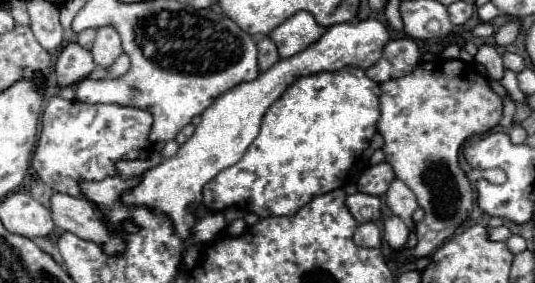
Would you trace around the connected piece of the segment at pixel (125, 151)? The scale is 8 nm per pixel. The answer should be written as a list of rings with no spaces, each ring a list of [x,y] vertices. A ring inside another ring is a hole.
[[[51,98],[43,112],[41,136],[33,156],[33,168],[39,178],[53,190],[81,196],[79,180],[103,180],[115,176],[117,160],[147,158],[153,150],[149,130],[153,116],[147,110],[117,106],[117,104],[85,104],[79,100]]]

